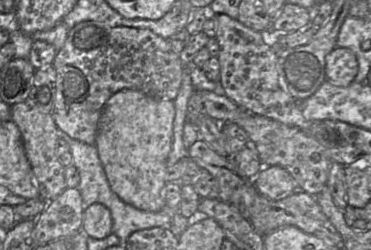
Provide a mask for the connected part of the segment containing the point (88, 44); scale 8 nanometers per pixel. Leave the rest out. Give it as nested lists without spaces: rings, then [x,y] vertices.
[[[83,21],[76,24],[73,28],[70,29],[64,46],[57,52],[57,55],[53,62],[53,66],[56,70],[56,95],[51,111],[54,122],[61,131],[66,133],[71,138],[90,145],[93,145],[96,142],[98,124],[102,111],[104,110],[105,104],[113,94],[122,89],[133,89],[155,98],[173,101],[177,97],[177,94],[181,87],[184,71],[179,54],[174,52],[167,39],[162,38],[161,36],[153,33],[151,30],[148,29],[137,29],[126,26],[111,27],[107,24],[97,21]]]

